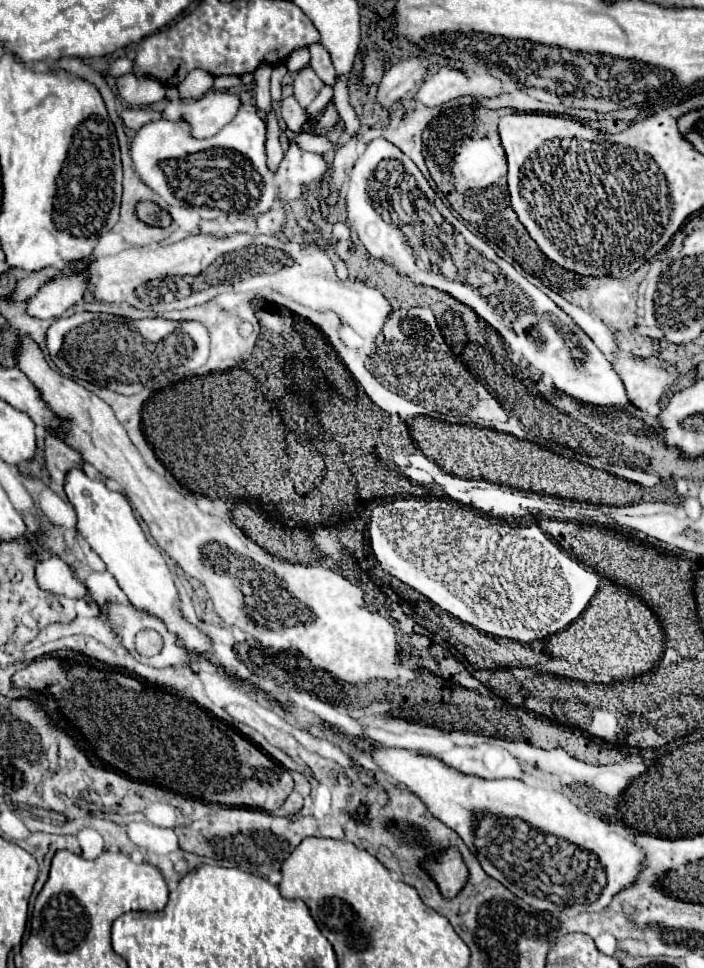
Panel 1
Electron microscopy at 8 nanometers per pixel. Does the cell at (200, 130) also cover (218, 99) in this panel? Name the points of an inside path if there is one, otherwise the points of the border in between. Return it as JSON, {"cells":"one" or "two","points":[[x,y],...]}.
{"cells":"one","points":[[208,115]]}

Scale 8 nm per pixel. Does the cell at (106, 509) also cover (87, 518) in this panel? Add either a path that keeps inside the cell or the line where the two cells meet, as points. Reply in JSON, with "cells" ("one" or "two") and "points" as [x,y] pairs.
{"cells":"one","points":[[93,518]]}

